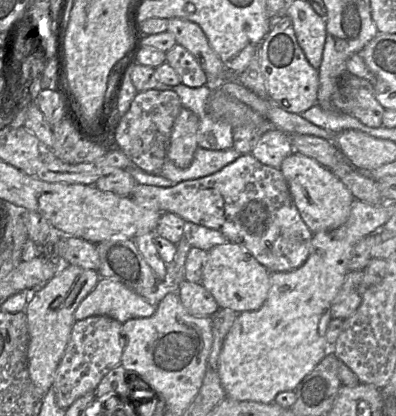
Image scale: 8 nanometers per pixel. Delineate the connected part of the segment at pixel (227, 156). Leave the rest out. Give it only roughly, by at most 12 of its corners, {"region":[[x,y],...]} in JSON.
{"region":[[198,146],[187,168],[166,156],[159,175],[174,183],[220,171],[240,156],[234,148]]}

